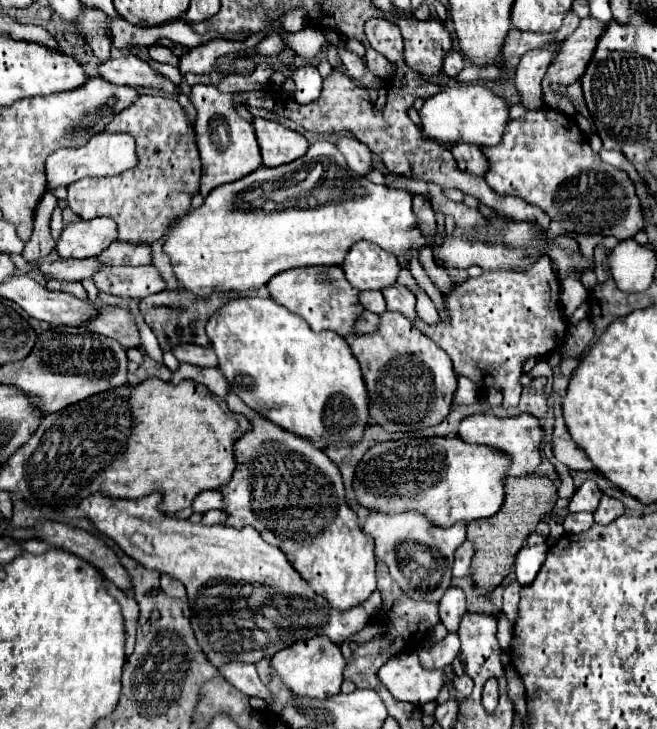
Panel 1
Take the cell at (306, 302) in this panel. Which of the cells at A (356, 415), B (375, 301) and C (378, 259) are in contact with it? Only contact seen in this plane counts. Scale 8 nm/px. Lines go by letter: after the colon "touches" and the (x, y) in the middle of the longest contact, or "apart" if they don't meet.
A: touches (303, 318)
B: touches (359, 301)
C: touches (347, 279)

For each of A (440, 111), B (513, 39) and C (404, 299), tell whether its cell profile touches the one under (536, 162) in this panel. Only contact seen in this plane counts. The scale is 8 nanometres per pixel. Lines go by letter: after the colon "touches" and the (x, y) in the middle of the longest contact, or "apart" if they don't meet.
A: touches (500, 139)
B: apart
C: apart

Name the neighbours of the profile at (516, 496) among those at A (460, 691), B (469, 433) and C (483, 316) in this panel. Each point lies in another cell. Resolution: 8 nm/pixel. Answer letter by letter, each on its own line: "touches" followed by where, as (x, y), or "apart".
A: apart
B: touches (521, 476)
C: apart

